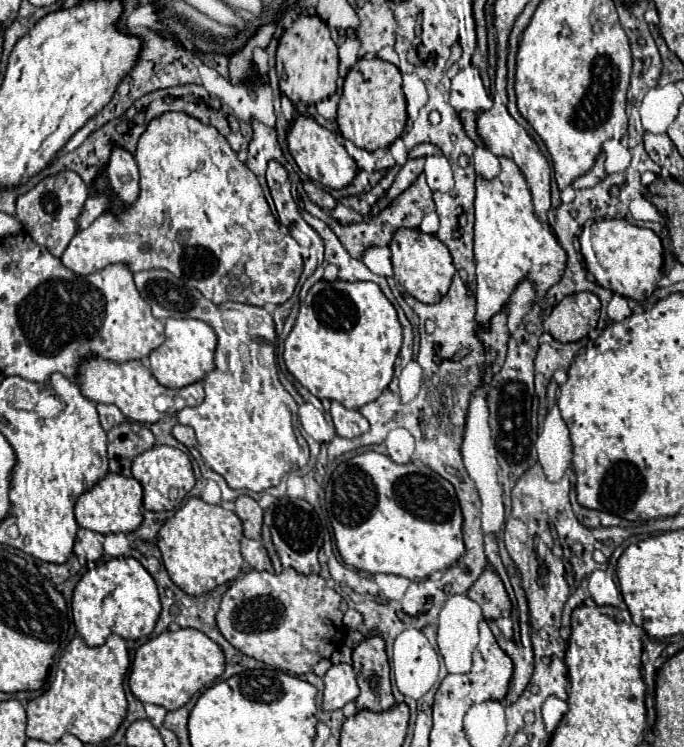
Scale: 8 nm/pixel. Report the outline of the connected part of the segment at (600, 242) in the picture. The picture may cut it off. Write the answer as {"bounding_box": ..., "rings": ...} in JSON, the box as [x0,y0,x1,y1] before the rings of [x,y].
{"bounding_box":[578,219,663,301],"rings":[[[602,219],[602,221],[592,221],[590,225],[582,227],[582,233],[578,237],[582,245],[582,257],[588,273],[594,275],[596,283],[602,285],[604,289],[610,289],[622,297],[630,297],[634,301],[644,301],[652,295],[656,289],[663,270],[663,246],[660,243],[660,237],[646,227],[638,227],[628,223],[626,219]]]}

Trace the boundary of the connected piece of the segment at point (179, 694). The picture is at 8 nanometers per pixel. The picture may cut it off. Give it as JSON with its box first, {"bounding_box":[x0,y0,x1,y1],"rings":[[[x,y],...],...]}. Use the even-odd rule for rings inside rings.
{"bounding_box":[130,629,224,711],"rings":[[[198,629],[164,631],[144,643],[134,657],[130,671],[130,689],[142,703],[162,705],[168,711],[180,709],[192,695],[210,687],[224,673],[224,653],[218,643]]]}

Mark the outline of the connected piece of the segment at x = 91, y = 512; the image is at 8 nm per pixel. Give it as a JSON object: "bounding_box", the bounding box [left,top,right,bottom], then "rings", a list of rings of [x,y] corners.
{"bounding_box":[76,473,142,535],"rings":[[[108,473],[100,483],[86,491],[76,503],[78,525],[102,535],[132,533],[142,523],[142,485],[134,477]]]}

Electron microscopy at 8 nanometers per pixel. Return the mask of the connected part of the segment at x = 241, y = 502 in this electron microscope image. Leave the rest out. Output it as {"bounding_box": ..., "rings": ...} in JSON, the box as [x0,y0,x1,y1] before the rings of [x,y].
{"bounding_box":[234,495,262,539],"rings":[[[242,495],[236,499],[236,511],[234,511],[242,523],[244,523],[244,537],[248,539],[260,539],[262,531],[262,507],[248,495]]]}

